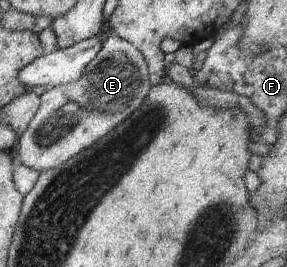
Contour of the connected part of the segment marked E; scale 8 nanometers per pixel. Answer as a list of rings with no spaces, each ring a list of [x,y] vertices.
[[[114,34],[101,44],[98,55],[74,83],[49,88],[40,96],[36,115],[19,137],[19,163],[38,173],[54,169],[90,149],[140,108],[151,87],[144,57],[130,41]]]

